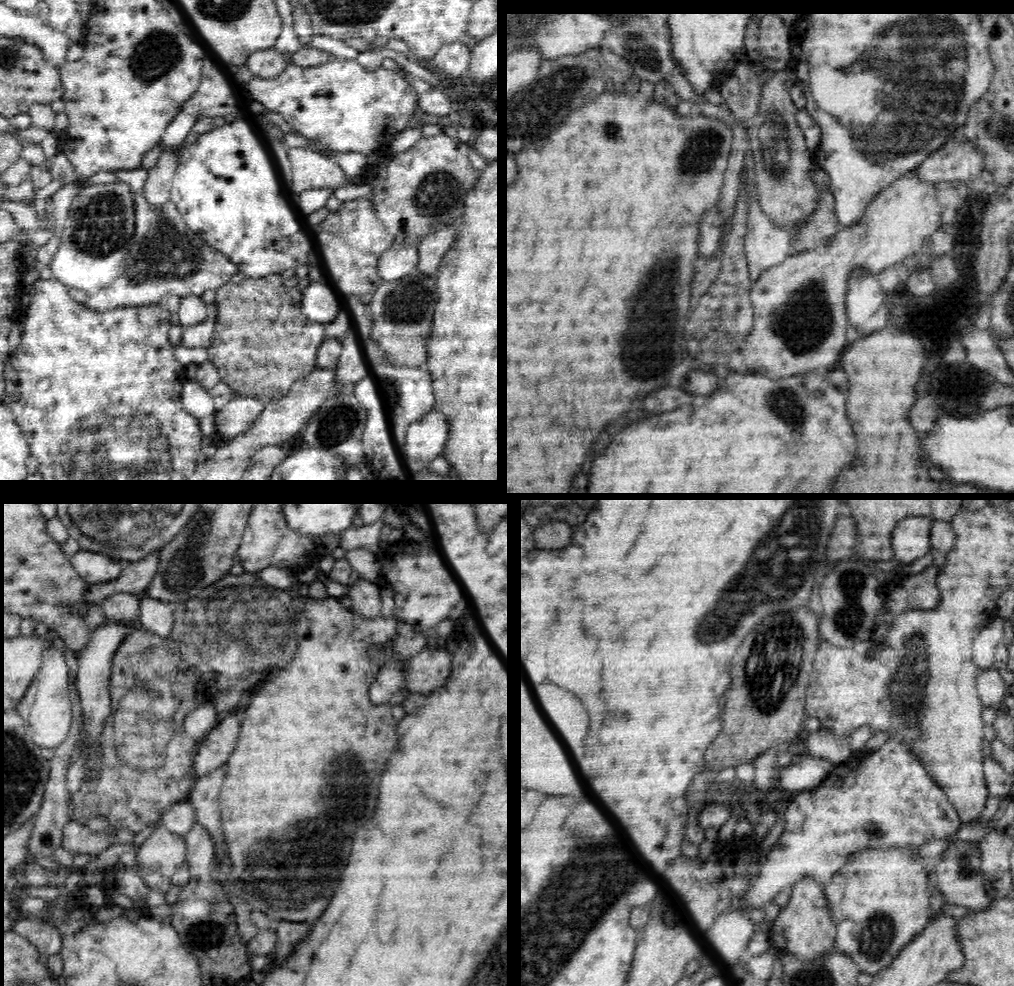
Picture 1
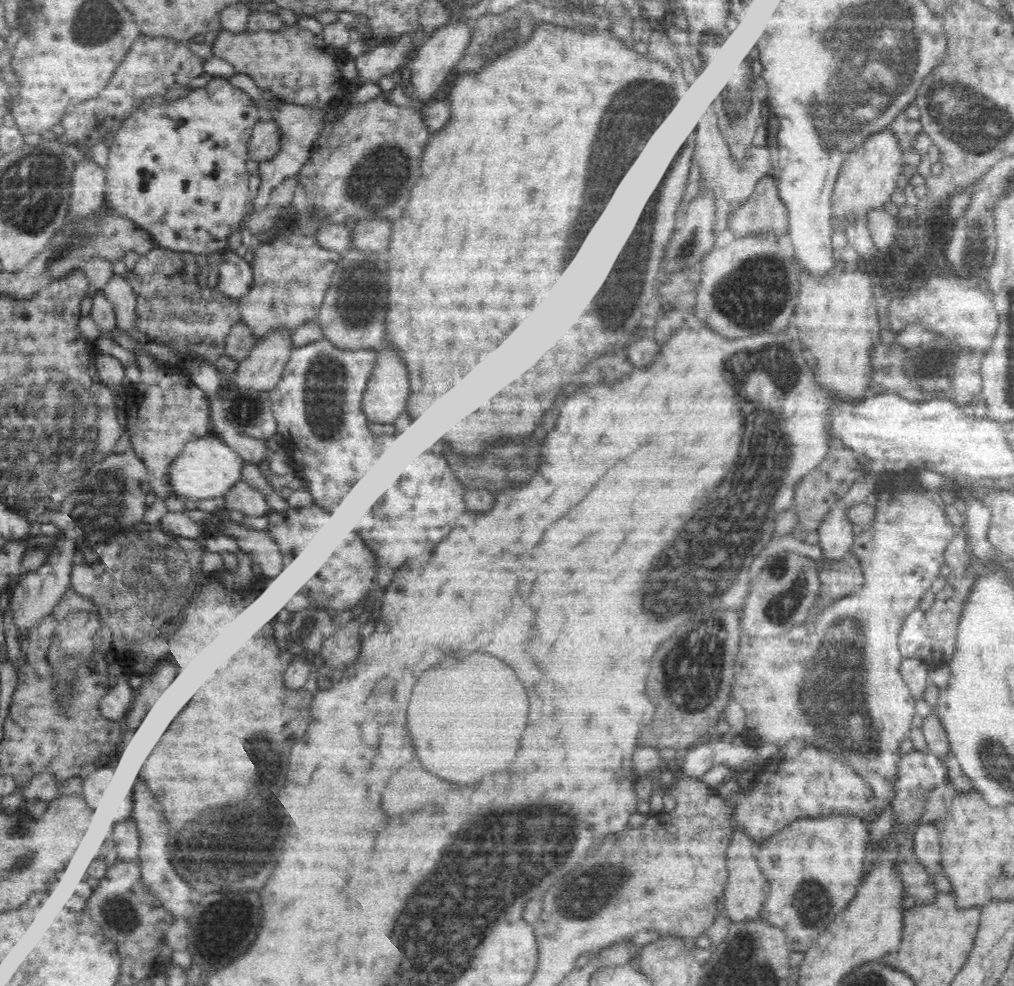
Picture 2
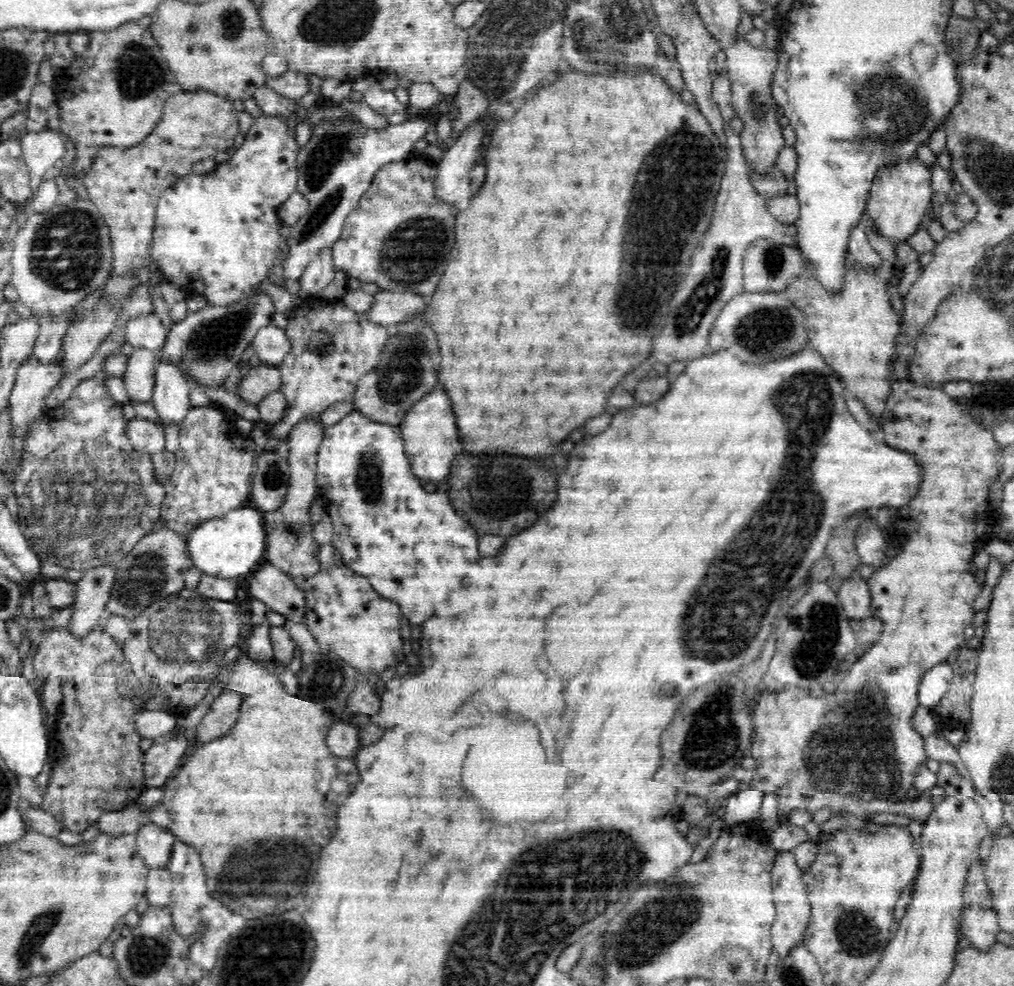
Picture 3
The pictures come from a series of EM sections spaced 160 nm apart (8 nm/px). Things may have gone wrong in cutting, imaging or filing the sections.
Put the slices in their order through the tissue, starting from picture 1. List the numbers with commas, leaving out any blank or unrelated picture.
1, 2, 3

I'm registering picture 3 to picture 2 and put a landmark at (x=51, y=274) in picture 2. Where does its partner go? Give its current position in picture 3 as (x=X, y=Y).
(x=95, y=335)

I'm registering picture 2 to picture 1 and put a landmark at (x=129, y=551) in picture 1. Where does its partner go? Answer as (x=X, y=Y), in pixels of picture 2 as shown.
(x=52, y=508)

